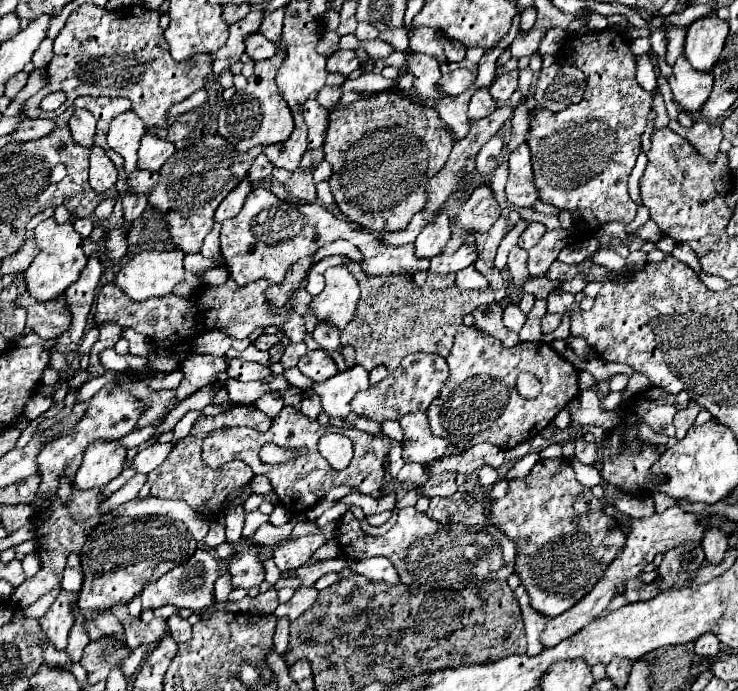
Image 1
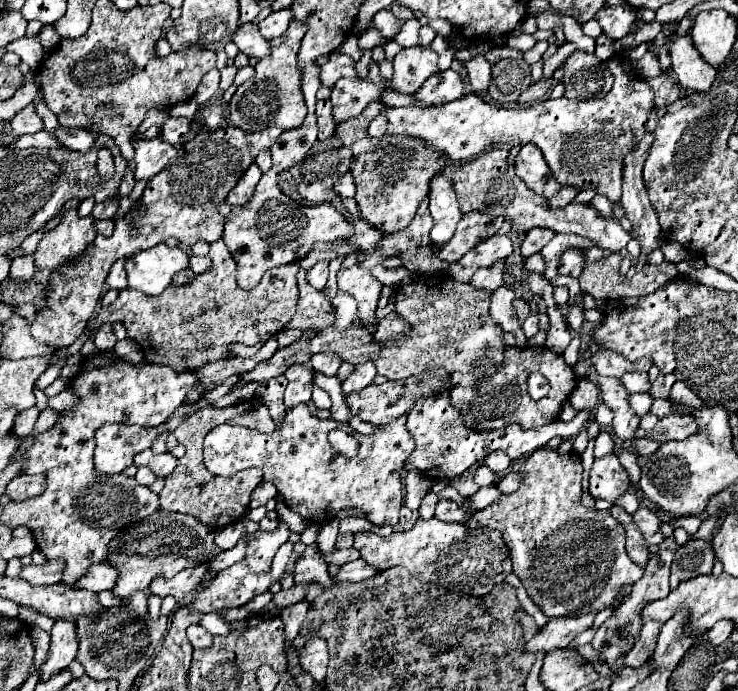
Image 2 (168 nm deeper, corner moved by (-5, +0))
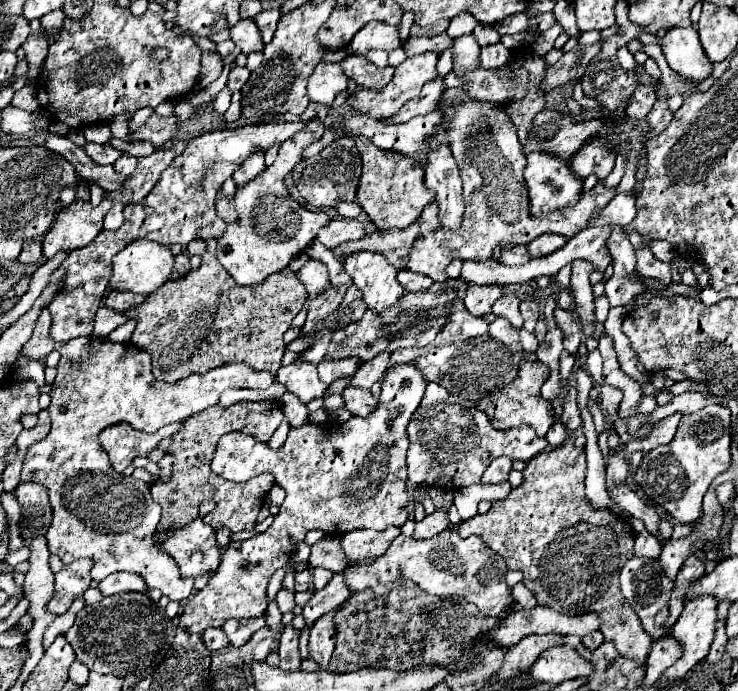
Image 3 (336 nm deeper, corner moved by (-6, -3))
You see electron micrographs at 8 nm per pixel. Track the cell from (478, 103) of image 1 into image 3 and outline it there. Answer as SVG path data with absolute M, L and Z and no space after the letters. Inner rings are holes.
M464 35L454 39L454 73L464 79L468 73L480 69L480 45L474 35Z

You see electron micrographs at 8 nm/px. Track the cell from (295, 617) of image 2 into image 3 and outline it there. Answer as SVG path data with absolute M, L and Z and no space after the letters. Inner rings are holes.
M286 625L282 631L280 647L278 647L282 671L298 671L300 661L302 661L300 651L298 651L298 639L300 639L300 631L292 625Z

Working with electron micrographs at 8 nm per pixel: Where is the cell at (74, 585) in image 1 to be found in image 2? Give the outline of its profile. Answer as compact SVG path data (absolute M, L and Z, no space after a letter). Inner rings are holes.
M97 564L89 568L89 572L75 586L91 592L101 592L101 590L111 590L117 578L119 578L117 568L113 568L111 564Z

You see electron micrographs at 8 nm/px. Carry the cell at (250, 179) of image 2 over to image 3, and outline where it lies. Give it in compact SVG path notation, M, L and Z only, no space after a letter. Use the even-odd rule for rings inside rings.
M256 151L254 155L250 155L242 167L232 175L234 181L236 181L236 187L244 187L246 183L250 183L262 169L264 169L264 153L262 151Z

